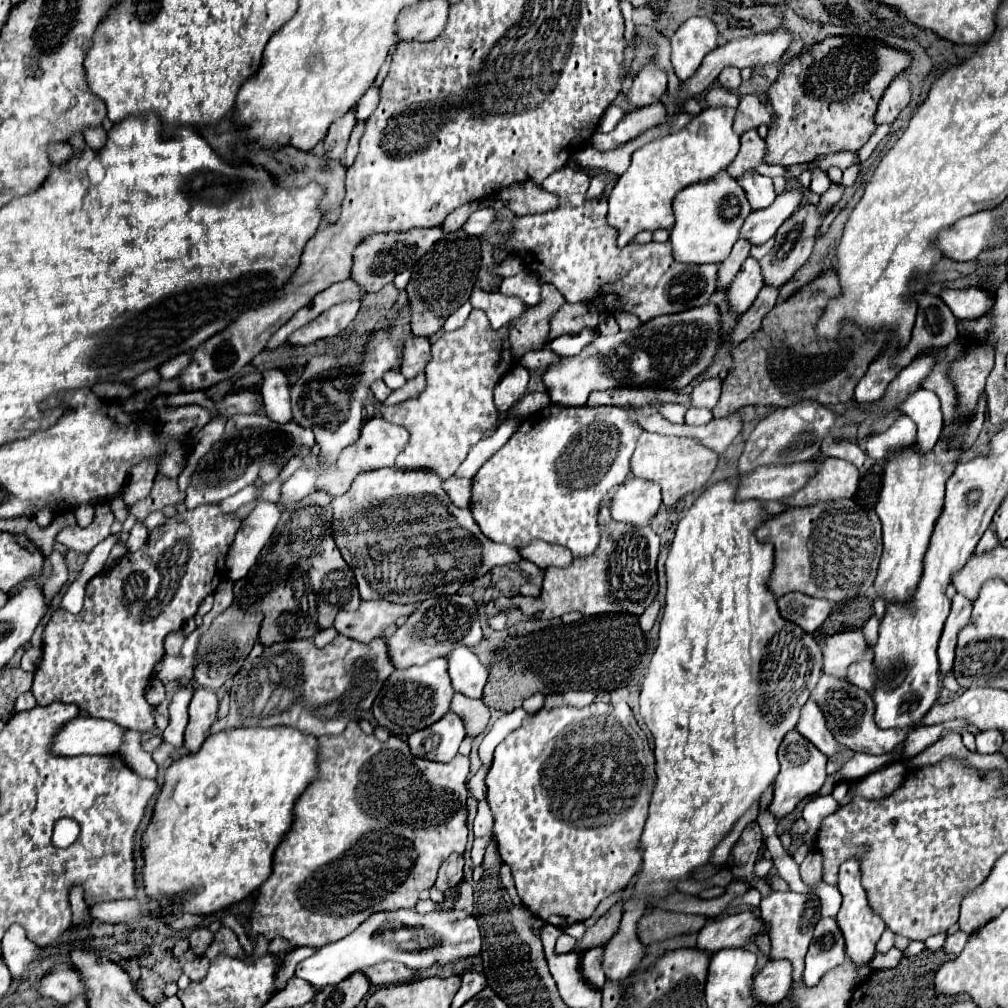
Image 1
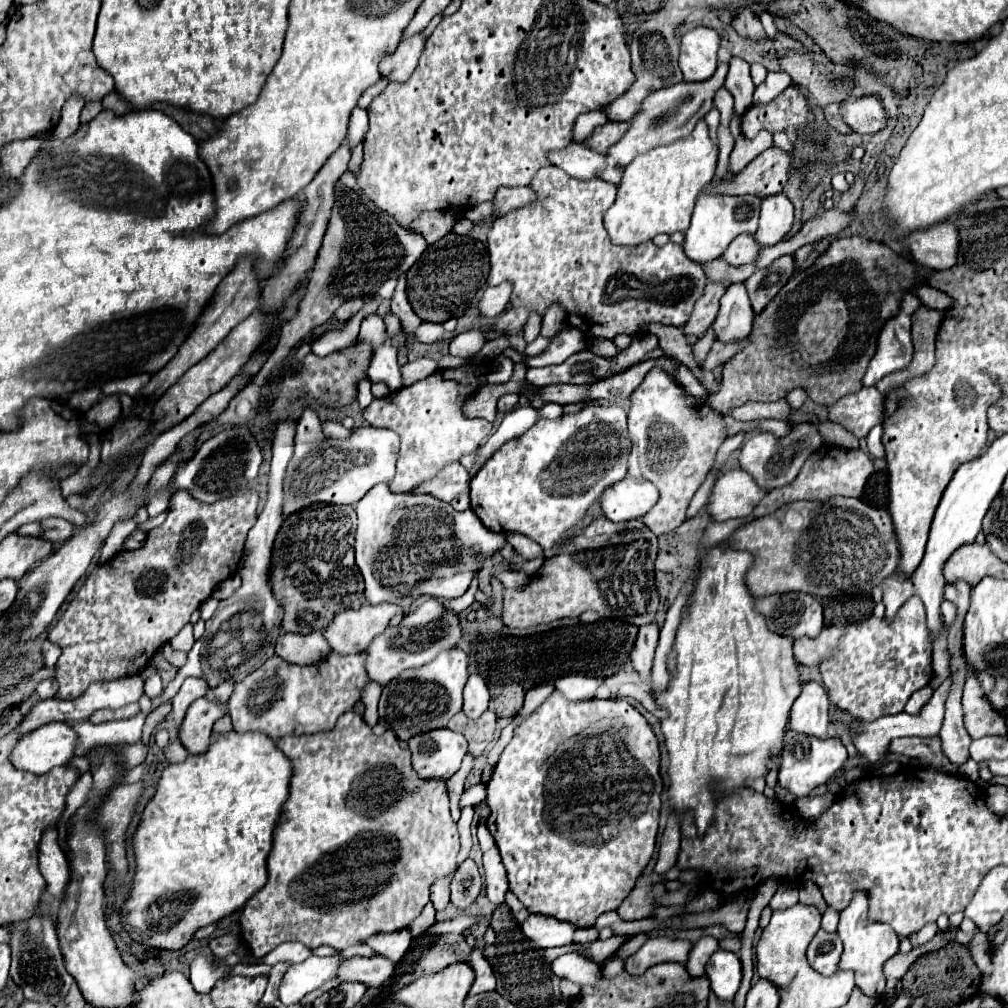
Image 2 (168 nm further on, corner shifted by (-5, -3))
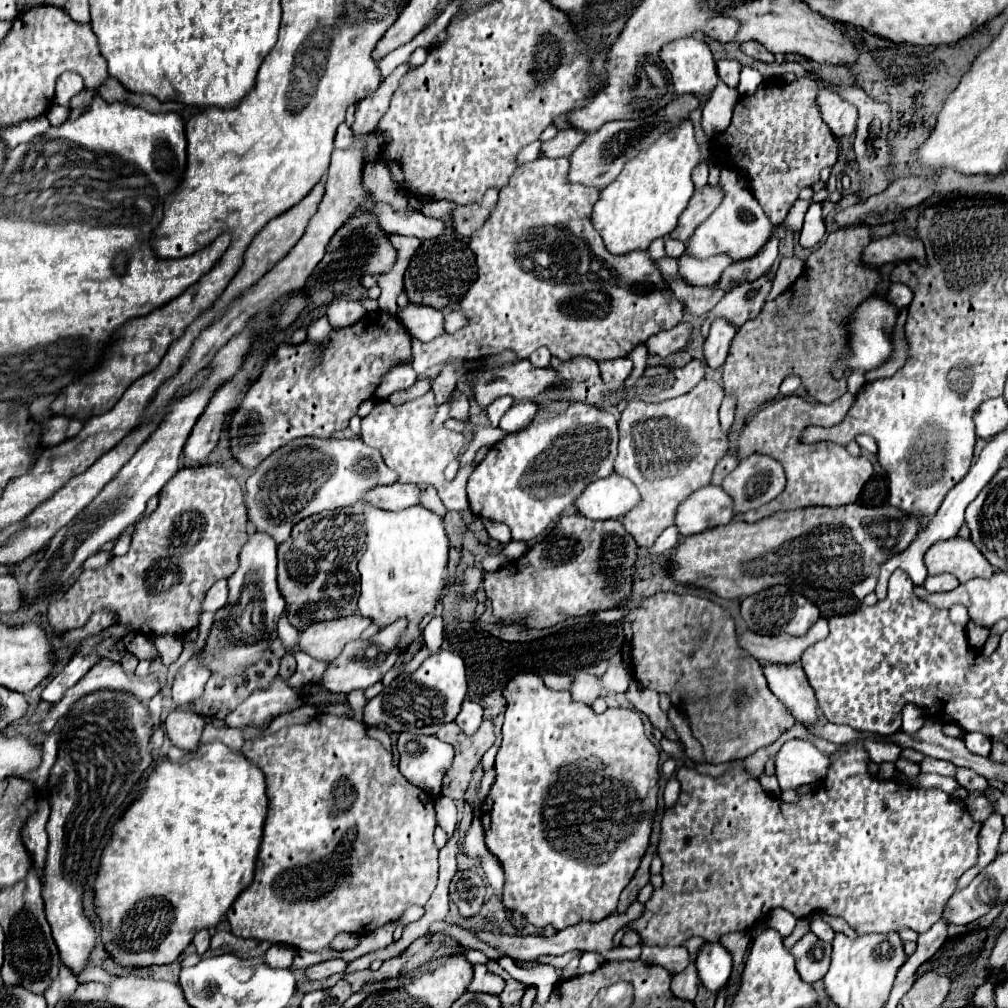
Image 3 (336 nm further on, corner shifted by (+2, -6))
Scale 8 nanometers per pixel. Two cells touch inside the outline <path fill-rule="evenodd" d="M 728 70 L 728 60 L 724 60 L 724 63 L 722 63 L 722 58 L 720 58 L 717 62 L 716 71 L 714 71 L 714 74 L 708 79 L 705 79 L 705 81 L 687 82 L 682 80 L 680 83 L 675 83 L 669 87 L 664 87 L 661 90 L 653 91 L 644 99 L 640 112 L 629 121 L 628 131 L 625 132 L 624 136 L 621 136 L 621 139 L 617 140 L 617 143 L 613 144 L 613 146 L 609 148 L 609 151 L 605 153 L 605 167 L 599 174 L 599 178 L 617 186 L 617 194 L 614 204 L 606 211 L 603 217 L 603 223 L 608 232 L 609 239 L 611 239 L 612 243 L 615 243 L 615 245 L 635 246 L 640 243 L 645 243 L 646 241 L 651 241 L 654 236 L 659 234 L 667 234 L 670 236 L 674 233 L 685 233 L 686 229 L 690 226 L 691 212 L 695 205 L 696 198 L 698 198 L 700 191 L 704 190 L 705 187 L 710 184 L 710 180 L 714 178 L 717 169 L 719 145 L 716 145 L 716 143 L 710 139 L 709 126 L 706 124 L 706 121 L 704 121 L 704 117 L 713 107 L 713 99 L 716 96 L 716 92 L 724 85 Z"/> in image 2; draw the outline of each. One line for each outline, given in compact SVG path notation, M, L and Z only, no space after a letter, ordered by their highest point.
M720 58L716 71L705 81L687 82L682 80L680 83L653 91L648 95L642 103L640 112L629 121L628 131L605 153L605 167L599 174L599 178L618 186L622 182L624 170L635 157L648 153L655 147L670 145L679 139L688 137L696 123L699 123L713 107L713 99L716 92L724 85L728 70L728 60L724 60L722 63L722 58Z
M704 118L696 123L688 137L635 157L624 170L615 202L603 217L612 243L635 246L651 241L659 234L685 233L690 226L696 198L714 178L718 159L719 145L710 139L709 126Z

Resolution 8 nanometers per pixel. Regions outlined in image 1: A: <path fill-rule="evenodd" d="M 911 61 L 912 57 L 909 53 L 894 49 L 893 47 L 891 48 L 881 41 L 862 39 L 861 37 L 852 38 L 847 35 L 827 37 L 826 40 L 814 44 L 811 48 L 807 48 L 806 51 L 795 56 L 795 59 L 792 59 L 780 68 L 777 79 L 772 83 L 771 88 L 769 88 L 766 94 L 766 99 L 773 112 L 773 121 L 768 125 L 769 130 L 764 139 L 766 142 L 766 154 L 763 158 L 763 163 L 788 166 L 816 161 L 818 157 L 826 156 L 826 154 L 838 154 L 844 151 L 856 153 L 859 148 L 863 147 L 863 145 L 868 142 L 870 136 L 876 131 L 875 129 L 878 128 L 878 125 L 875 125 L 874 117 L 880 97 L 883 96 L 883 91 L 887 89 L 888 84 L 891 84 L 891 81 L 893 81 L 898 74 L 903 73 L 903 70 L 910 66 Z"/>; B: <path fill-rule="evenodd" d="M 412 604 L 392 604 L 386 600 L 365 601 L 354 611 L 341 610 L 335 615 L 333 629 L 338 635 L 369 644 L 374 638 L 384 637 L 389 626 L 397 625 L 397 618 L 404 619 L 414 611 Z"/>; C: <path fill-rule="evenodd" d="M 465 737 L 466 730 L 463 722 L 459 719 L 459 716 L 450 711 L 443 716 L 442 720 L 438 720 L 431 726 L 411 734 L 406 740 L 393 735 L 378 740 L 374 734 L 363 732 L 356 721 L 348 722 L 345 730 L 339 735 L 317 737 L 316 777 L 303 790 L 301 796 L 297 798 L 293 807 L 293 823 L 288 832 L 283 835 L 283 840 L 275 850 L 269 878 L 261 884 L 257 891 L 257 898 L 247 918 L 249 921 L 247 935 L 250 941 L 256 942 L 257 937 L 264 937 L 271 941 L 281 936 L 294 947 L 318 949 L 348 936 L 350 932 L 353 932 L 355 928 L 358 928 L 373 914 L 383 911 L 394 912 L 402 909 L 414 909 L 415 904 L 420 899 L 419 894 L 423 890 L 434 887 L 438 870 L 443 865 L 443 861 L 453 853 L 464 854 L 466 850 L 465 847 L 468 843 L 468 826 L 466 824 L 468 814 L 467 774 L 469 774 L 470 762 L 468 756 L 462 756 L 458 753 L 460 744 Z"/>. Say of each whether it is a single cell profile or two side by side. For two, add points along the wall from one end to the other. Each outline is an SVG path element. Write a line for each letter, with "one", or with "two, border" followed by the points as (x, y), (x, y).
A: one
B: one
C: two, border (405, 740), (409, 750), (414, 755), (432, 761), (449, 761), (457, 752)

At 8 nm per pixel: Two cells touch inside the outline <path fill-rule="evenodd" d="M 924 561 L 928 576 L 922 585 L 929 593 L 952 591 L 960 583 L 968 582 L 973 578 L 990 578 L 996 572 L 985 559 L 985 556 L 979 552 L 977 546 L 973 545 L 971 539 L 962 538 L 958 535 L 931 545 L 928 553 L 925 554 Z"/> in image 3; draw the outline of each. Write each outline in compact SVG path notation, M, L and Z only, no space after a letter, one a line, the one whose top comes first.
M958 535L931 545L924 561L928 575L953 574L959 583L990 578L996 572L971 539Z
M943 573L928 575L922 585L929 593L937 593L955 590L959 584L956 576L949 573Z

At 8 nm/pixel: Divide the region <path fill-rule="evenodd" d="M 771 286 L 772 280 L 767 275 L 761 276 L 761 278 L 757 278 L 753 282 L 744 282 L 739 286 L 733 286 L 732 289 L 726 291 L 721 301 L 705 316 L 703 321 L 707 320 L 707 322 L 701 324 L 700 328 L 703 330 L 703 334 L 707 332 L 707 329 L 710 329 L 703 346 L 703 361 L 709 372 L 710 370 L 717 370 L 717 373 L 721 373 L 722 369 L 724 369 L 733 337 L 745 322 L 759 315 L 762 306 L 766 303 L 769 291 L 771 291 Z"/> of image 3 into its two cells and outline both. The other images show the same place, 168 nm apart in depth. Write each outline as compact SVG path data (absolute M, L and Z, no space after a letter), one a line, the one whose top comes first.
M765 276L753 282L744 282L726 291L720 302L705 316L700 328L703 334L710 329L716 319L725 319L737 329L741 328L749 319L755 318L766 303L767 295L771 291L772 280Z
M716 319L710 326L709 335L703 346L703 361L707 370L721 373L729 355L729 347L738 329L725 319Z

